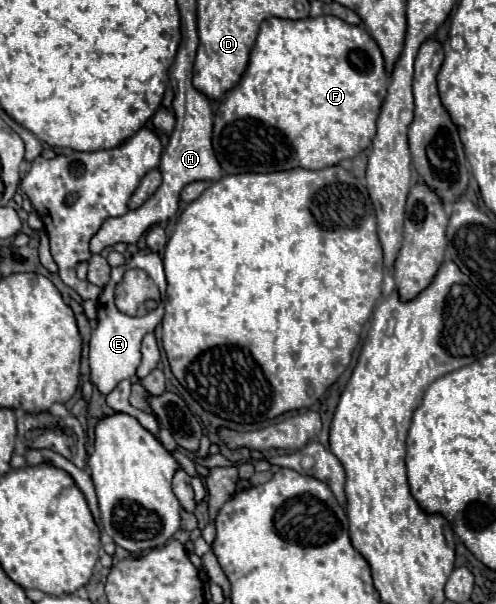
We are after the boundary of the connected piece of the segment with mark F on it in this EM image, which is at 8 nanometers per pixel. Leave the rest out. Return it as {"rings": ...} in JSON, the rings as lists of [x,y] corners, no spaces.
{"rings":[[[318,16],[318,18],[304,18],[304,20],[282,20],[282,18],[268,18],[260,26],[258,40],[252,48],[248,68],[236,88],[232,88],[224,100],[218,106],[216,118],[214,118],[214,152],[216,158],[226,174],[244,174],[244,172],[270,172],[270,170],[292,170],[294,166],[302,166],[308,170],[322,170],[322,166],[336,166],[346,158],[356,158],[360,152],[370,148],[372,138],[376,134],[376,118],[380,112],[380,106],[386,98],[386,86],[388,86],[388,72],[384,66],[382,52],[378,44],[372,40],[372,36],[360,28],[346,24],[344,20],[336,16]]]}

